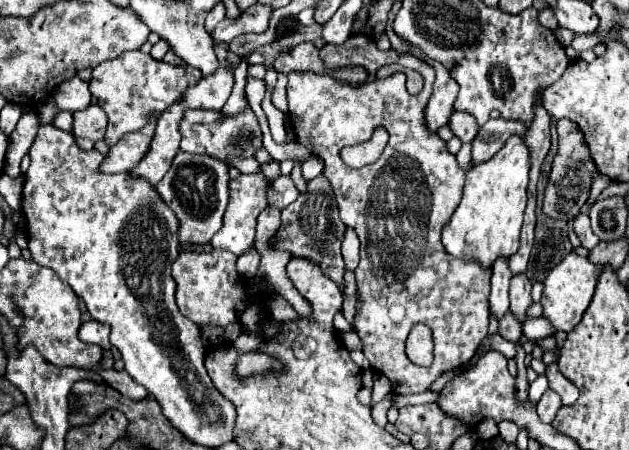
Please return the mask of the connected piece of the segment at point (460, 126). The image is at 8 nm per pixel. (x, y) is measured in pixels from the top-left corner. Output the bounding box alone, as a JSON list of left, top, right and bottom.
[448,112,478,142]

